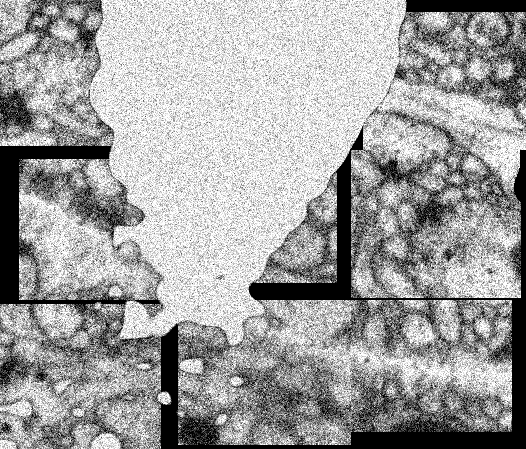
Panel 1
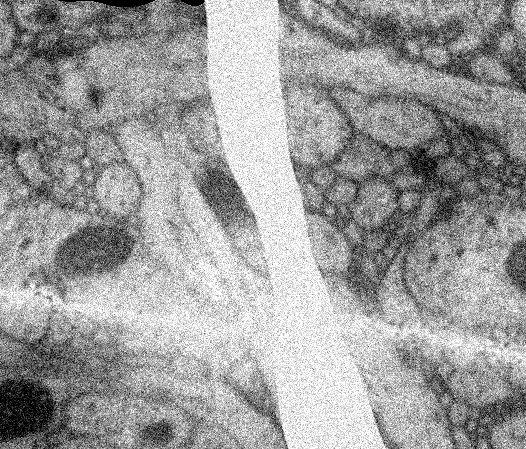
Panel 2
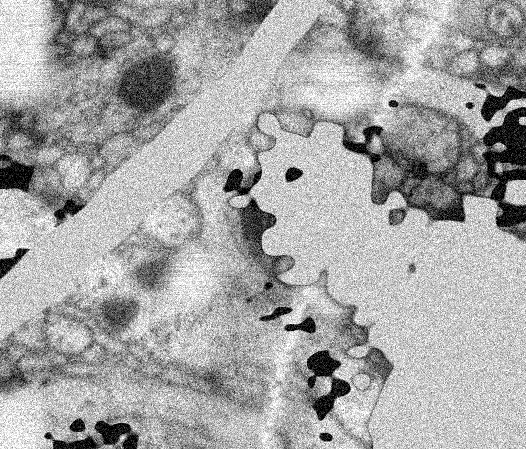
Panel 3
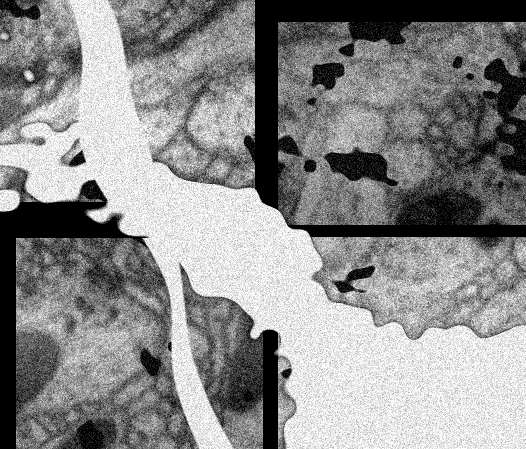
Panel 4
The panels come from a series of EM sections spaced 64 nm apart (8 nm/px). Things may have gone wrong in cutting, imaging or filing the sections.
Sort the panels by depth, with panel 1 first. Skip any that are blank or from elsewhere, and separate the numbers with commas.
1, 3, 2, 4

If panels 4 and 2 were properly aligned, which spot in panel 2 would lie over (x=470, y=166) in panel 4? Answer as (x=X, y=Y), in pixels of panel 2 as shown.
(x=62, y=205)

